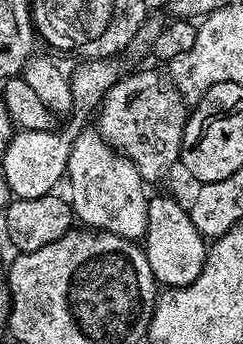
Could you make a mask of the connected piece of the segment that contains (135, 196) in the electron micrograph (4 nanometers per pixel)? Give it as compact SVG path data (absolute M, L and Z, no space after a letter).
M99 130L77 132L68 157L68 200L77 222L92 231L107 231L125 239L145 240L148 225L147 184L136 165L107 143Z

